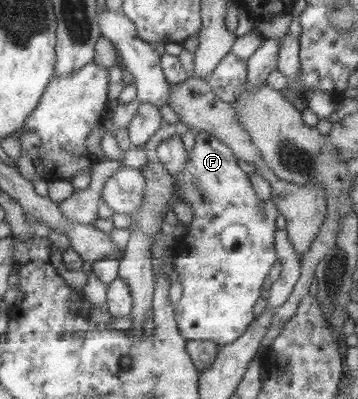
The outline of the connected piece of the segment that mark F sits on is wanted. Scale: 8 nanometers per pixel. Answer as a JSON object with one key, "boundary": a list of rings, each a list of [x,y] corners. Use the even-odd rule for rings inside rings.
{"boundary":[[[200,131],[196,146],[189,155],[186,170],[174,174],[175,185],[180,187],[180,199],[189,204],[194,213],[193,221],[187,226],[187,233],[184,234],[184,243],[188,247],[182,249],[182,253],[175,257],[174,268],[183,286],[183,293],[176,308],[177,323],[182,336],[187,340],[214,341],[219,347],[224,347],[242,338],[249,328],[250,321],[254,319],[252,305],[256,303],[262,291],[262,281],[266,279],[270,265],[276,261],[276,245],[272,245],[272,239],[275,236],[274,219],[278,217],[278,210],[272,200],[262,201],[256,196],[248,174],[240,167],[240,158],[234,154],[234,149],[218,136]],[[234,223],[245,226],[247,235],[239,246],[228,249],[222,243],[222,233],[226,227],[232,227]]]}

